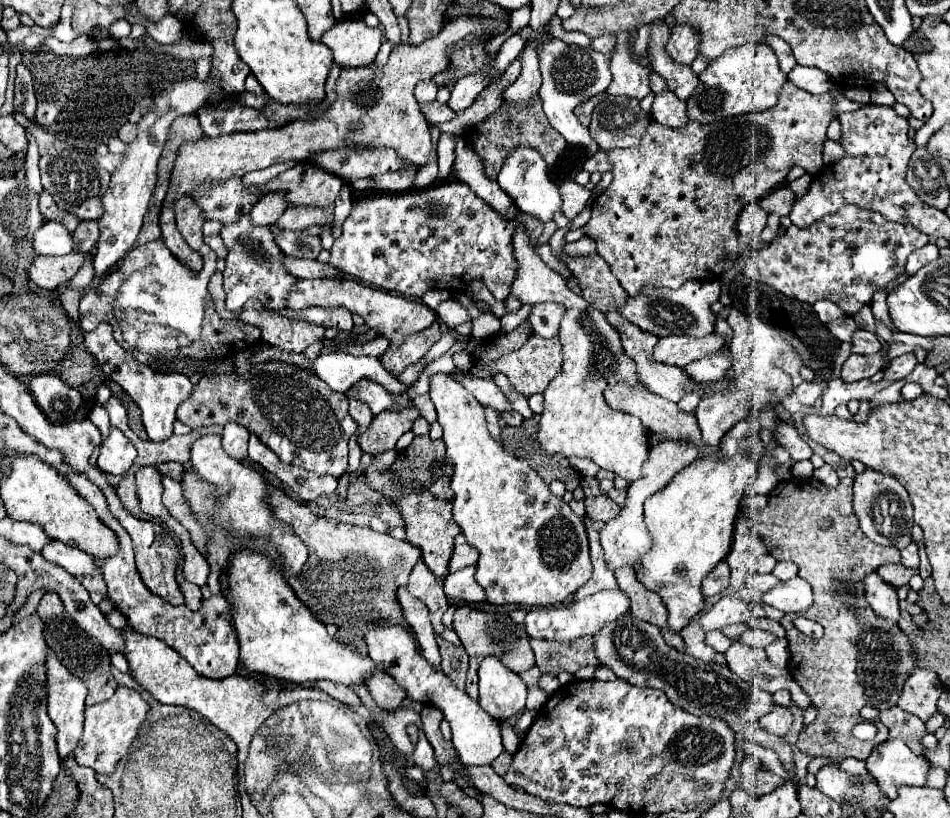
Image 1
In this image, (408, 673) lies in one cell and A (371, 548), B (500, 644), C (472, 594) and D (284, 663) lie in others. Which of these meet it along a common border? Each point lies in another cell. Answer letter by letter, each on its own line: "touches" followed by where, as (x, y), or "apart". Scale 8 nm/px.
A: touches (398, 624)
B: touches (470, 695)
C: apart
D: touches (379, 661)

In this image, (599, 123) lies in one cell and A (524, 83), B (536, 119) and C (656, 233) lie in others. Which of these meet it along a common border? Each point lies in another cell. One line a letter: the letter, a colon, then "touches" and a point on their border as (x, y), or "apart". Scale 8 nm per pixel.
A: apart
B: apart
C: touches (632, 145)

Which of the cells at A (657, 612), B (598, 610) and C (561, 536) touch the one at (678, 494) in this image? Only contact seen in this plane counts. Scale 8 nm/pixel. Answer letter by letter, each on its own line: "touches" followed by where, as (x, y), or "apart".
A: touches (659, 599)
B: apart
C: apart

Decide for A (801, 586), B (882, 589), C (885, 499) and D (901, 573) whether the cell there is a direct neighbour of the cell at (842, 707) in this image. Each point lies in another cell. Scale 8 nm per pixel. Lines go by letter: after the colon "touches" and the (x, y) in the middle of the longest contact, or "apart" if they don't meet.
A: touches (811, 589)
B: touches (870, 605)
C: touches (860, 527)
D: touches (887, 563)

